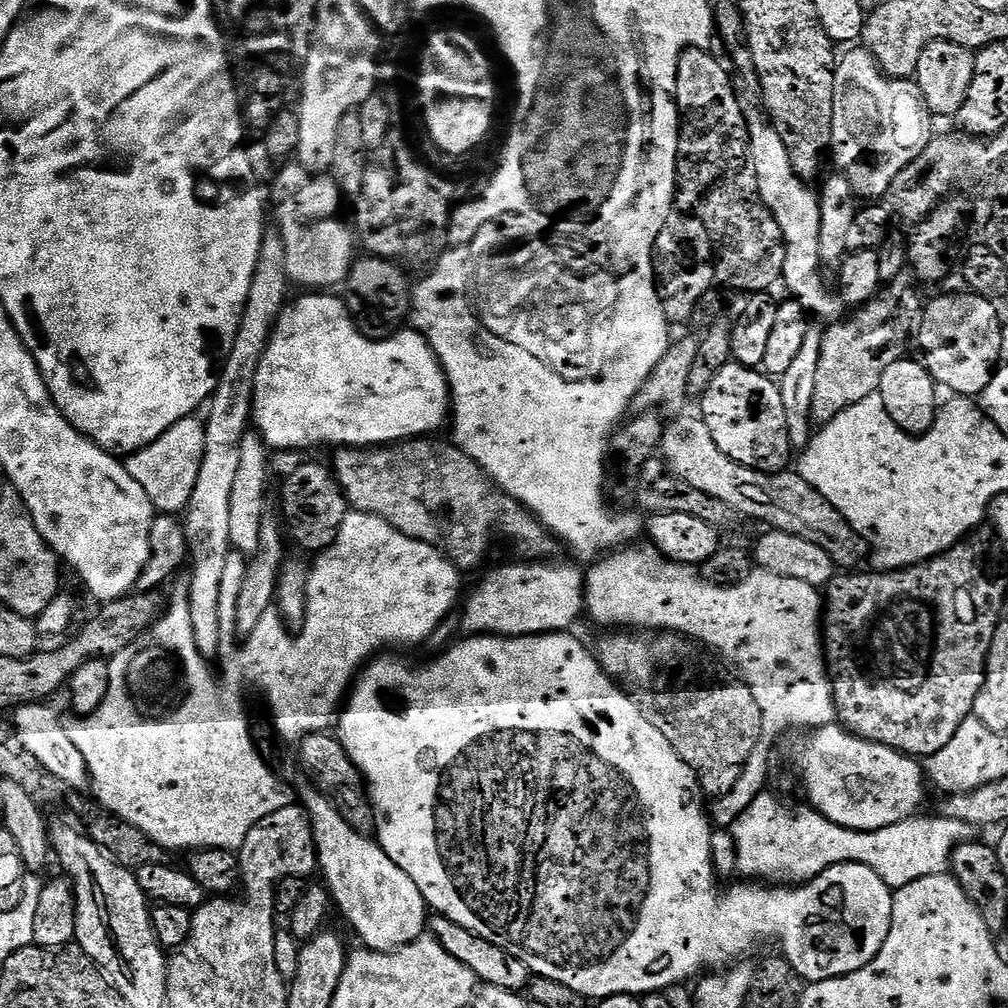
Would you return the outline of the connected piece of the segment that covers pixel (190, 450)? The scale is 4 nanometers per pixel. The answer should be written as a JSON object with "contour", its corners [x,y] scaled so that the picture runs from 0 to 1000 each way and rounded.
{"contour":[[[193,412],[186,413],[181,419],[169,423],[144,444],[139,444],[126,453],[125,463],[129,474],[145,486],[152,505],[159,510],[179,510],[187,503],[188,490],[192,490],[192,481],[196,478],[196,466],[200,466],[200,450],[204,446],[202,418]]]}

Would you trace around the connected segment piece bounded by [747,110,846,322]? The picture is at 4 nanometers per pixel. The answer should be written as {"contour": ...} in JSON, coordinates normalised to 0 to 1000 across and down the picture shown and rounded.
{"contour":[[[743,110],[742,117],[742,144],[746,160],[750,166],[750,176],[752,177],[752,188],[756,200],[766,209],[766,214],[772,220],[772,224],[778,233],[778,243],[780,244],[780,260],[778,261],[778,273],[776,275],[777,285],[782,285],[781,293],[792,299],[799,310],[807,314],[814,313],[817,319],[829,319],[834,316],[833,313],[839,309],[839,303],[828,289],[825,290],[817,283],[817,278],[813,275],[815,263],[813,253],[812,252],[812,232],[813,231],[813,196],[809,189],[805,190],[803,184],[794,178],[792,173],[784,165],[784,153],[780,153],[780,144],[772,133],[772,129],[762,118],[757,110]]]}

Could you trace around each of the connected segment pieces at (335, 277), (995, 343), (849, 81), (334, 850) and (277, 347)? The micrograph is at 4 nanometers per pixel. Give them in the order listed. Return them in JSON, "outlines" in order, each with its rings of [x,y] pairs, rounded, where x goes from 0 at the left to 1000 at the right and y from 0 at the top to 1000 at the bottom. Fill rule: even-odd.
{"outlines":[[[[287,161],[277,168],[274,175],[274,198],[278,203],[274,206],[274,218],[278,236],[284,250],[284,268],[287,279],[291,283],[299,282],[302,288],[333,288],[344,278],[349,259],[355,254],[355,238],[350,227],[345,226],[337,218],[325,218],[337,206],[339,191],[335,184],[329,180],[328,174],[305,171],[296,161]]],[[[955,289],[945,294],[933,294],[922,302],[920,299],[911,317],[912,352],[934,386],[941,385],[952,395],[968,395],[978,387],[992,361],[996,325],[992,321],[992,310],[988,307],[991,305],[985,299],[963,289]]],[[[856,46],[846,47],[844,50],[832,57],[831,63],[827,68],[829,76],[827,77],[827,117],[825,118],[825,146],[823,148],[823,159],[829,162],[828,170],[837,174],[843,181],[843,185],[850,192],[850,195],[857,196],[857,194],[865,194],[861,196],[875,196],[880,192],[880,188],[887,181],[887,177],[891,177],[893,170],[899,165],[907,162],[915,153],[915,149],[919,149],[919,145],[927,138],[927,130],[925,131],[925,122],[927,116],[917,104],[917,98],[913,92],[913,86],[908,83],[904,78],[887,79],[885,76],[880,75],[874,69],[869,59],[866,58],[864,52]]],[[[305,780],[298,786],[297,797],[306,807],[306,813],[312,823],[313,836],[313,855],[316,868],[321,868],[323,878],[330,898],[345,912],[345,917],[357,928],[362,941],[371,944],[392,944],[394,940],[402,940],[411,936],[416,929],[422,928],[423,918],[427,913],[427,902],[421,896],[419,883],[411,879],[411,871],[396,861],[383,846],[378,843],[376,836],[368,828],[351,823],[347,815],[339,809],[329,795],[324,794],[313,780]]],[[[298,292],[294,299],[279,310],[274,316],[274,326],[270,329],[268,339],[260,351],[260,359],[256,363],[256,371],[252,379],[252,395],[250,396],[250,417],[253,428],[267,445],[273,444],[313,444],[316,440],[330,440],[330,445],[356,444],[364,446],[370,442],[396,440],[398,437],[425,435],[437,424],[441,424],[446,413],[446,390],[444,377],[440,374],[438,363],[431,351],[431,347],[423,339],[423,335],[412,327],[398,327],[383,337],[365,337],[353,325],[340,297],[333,292]]]]}

